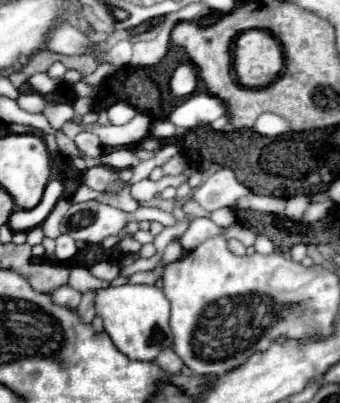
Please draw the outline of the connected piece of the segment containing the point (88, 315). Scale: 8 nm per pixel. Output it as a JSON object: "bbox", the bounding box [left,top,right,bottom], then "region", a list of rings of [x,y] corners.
{"bbox":[77,291,95,323],"region":[[[95,291],[83,293],[83,301],[81,301],[77,313],[81,315],[81,319],[85,323],[91,323],[93,321],[93,317],[95,317]]]}

